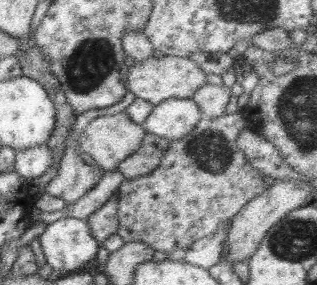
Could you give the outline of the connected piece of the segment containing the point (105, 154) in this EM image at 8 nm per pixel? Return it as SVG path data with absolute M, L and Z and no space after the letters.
M121 112L115 116L99 116L99 118L91 120L85 130L81 132L78 145L81 151L95 160L102 172L115 171L120 168L123 159L133 155L133 152L137 152L141 148L143 138L147 133L141 124L133 123L127 113Z

